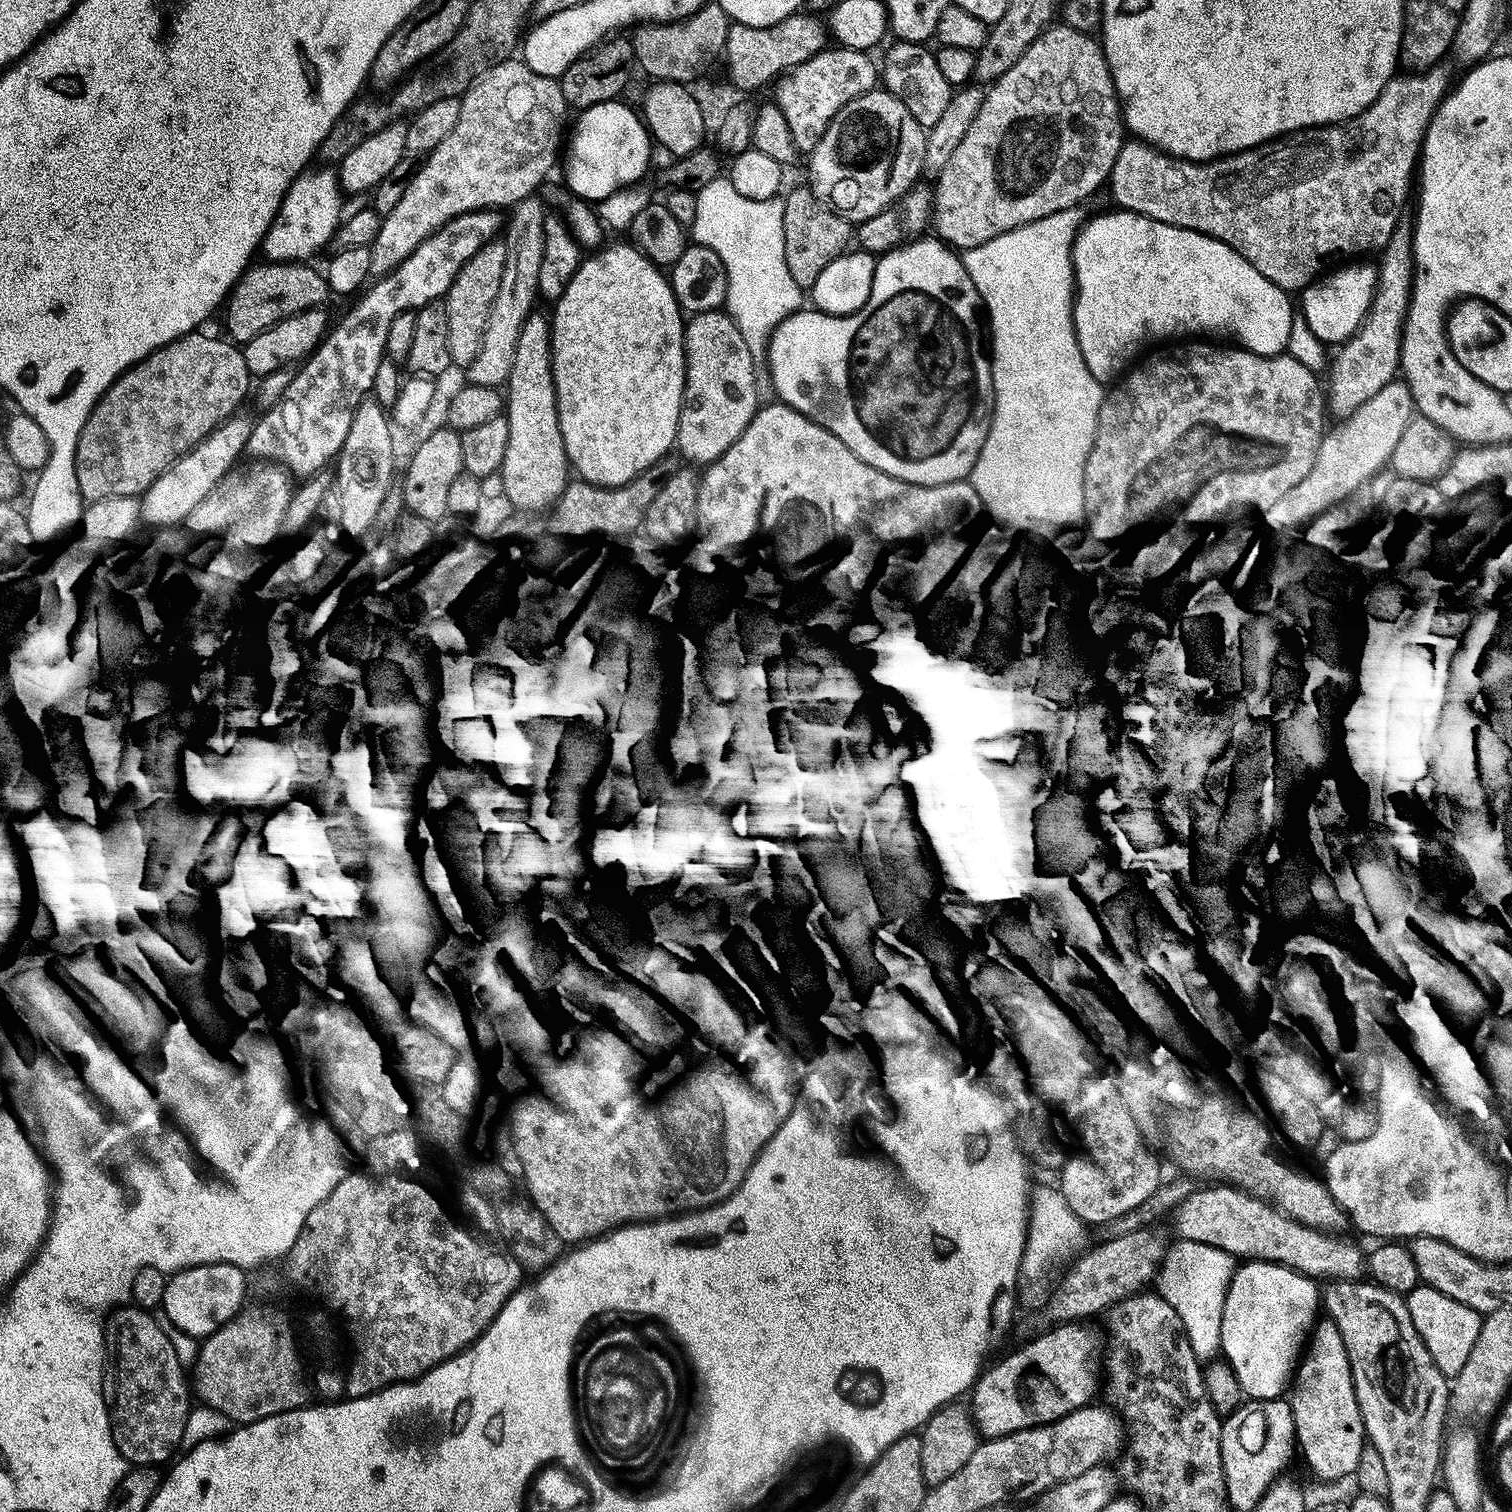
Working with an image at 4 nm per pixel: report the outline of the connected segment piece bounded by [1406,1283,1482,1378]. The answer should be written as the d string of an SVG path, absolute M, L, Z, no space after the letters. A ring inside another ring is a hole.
M1421 1283L1416 1289L1407 1293L1406 1303L1410 1310L1410 1322L1414 1322L1414 1330L1422 1338L1426 1350L1430 1350L1430 1358L1434 1358L1434 1366L1449 1378L1455 1378L1466 1366L1466 1358L1470 1358L1470 1350L1474 1350L1474 1342L1478 1342L1481 1313L1470 1310L1470 1306L1462 1306L1462 1302L1454 1302L1454 1298L1446 1298L1429 1284Z

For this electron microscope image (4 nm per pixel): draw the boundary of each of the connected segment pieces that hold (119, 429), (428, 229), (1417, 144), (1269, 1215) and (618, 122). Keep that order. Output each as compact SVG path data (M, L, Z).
M203 331L187 332L185 336L179 336L177 340L172 340L166 346L156 349L148 357L133 364L127 372L123 372L110 387L104 392L102 399L94 406L90 418L86 418L86 426L82 426L82 434L78 438L76 447L76 477L78 478L78 490L84 495L85 501L105 500L115 496L135 496L139 497L150 485L158 479L163 472L172 465L175 460L181 460L187 456L191 448L198 442L202 442L214 429L220 427L225 420L237 415L240 403L248 396L248 383L254 380L251 372L246 366L246 358L243 351L231 339L223 338L219 340L216 336L203 336Z
M509 58L489 65L489 68L478 77L475 83L471 84L460 98L459 120L457 126L454 126L454 130L452 130L432 152L428 153L425 160L421 163L423 164L422 168L420 169L419 167L413 173L412 180L407 184L406 193L402 194L402 198L398 200L398 203L394 206L393 210L390 210L383 215L379 232L370 245L371 270L373 275L388 275L389 272L392 272L393 269L397 268L406 257L409 257L422 241L427 237L432 236L442 225L448 224L453 217L460 216L462 213L474 211L496 210L503 208L502 206L510 208L517 204L517 202L533 195L538 190L536 188L543 182L544 178L553 168L558 156L559 148L561 151L564 140L562 134L568 120L568 115L570 115L570 109L565 100L565 95L562 94L559 79L538 74L536 71L531 70L528 64L518 58Z
M1441 62L1436 64L1433 68L1423 69L1422 74L1404 74L1408 76L1403 76L1403 74L1397 74L1388 81L1388 85L1382 90L1382 94L1377 98L1375 102L1371 104L1366 110L1362 110L1353 116L1351 120L1347 122L1341 122L1339 124L1322 124L1318 128L1301 128L1298 132L1289 132L1282 136L1277 136L1274 140L1269 140L1267 144L1259 144L1256 148L1247 148L1241 152L1234 152L1231 156L1222 156L1218 160L1184 160L1180 156L1172 156L1168 152L1161 152L1160 149L1155 148L1152 144L1145 144L1143 140L1139 138L1129 139L1122 146L1122 150L1118 154L1118 158L1114 162L1112 167L1112 174L1110 177L1110 189L1112 188L1112 194L1116 198L1117 202L1120 204L1119 207L1125 212L1136 212L1140 216L1148 216L1151 220L1157 220L1158 222L1166 222L1170 226L1178 226L1179 228L1185 228L1186 230L1194 230L1195 232L1201 232L1206 234L1210 238L1214 238L1218 242L1222 242L1226 246L1230 246L1236 251L1242 258L1246 258L1246 262L1250 262L1250 266L1254 266L1254 270L1258 270L1258 274L1265 276L1270 282L1274 282L1280 288L1285 290L1293 290L1292 288L1297 288L1297 290L1305 289L1309 284L1317 279L1327 269L1327 264L1332 264L1335 260L1340 260L1338 262L1347 261L1349 258L1360 258L1363 252L1373 252L1373 254L1379 253L1385 248L1390 242L1390 238L1396 232L1397 226L1402 222L1402 217L1400 216L1404 212L1404 203L1408 200L1408 191L1413 191L1414 188L1414 173L1418 168L1418 161L1420 159L1420 153L1424 146L1424 135L1428 129L1428 124L1432 120L1432 115L1436 112L1436 107L1440 105L1441 100L1444 99L1446 93L1449 91L1450 83L1448 84L1448 79L1451 78L1452 72L1447 68L1447 63Z
M1231 1186L1201 1187L1173 1209L1170 1221L1179 1239L1214 1246L1234 1258L1244 1256L1245 1261L1280 1264L1316 1282L1356 1282L1366 1268L1365 1253L1360 1253L1350 1241L1299 1224L1264 1200Z
M619 99L604 100L601 104L595 104L583 109L576 120L576 129L572 132L572 141L567 141L568 161L564 164L564 176L568 179L568 188L576 196L584 200L597 202L608 195L614 194L620 188L635 185L640 175L648 168L648 159L652 156L654 141L641 117L632 108L620 104Z

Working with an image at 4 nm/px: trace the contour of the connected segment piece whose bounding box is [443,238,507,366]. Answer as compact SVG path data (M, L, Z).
M493 238L479 248L474 258L467 260L454 282L443 297L447 315L447 342L450 346L450 358L453 364L467 366L478 358L482 346L482 336L490 318L490 308L498 295L498 286L502 283L502 270L506 267L507 248L503 239Z

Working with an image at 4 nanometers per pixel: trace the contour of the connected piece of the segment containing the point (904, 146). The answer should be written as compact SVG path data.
M873 90L854 98L826 126L822 138L811 150L808 160L808 180L813 194L849 222L874 218L904 196L921 179L926 158L926 130L887 90Z

